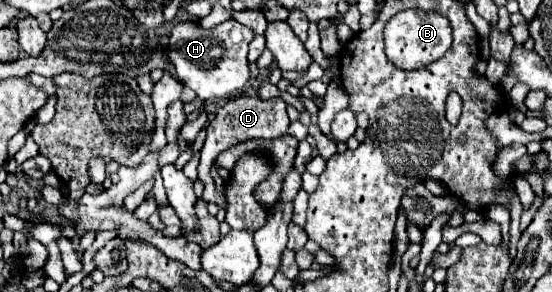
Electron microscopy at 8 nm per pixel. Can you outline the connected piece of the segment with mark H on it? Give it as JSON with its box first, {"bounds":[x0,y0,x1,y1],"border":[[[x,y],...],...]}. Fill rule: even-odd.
{"bounds":[173,19,255,99],"border":[[[229,19],[211,29],[197,27],[193,23],[179,23],[173,29],[173,65],[185,87],[191,87],[199,99],[223,99],[227,95],[243,91],[251,79],[247,51],[255,37],[253,29]]]}

